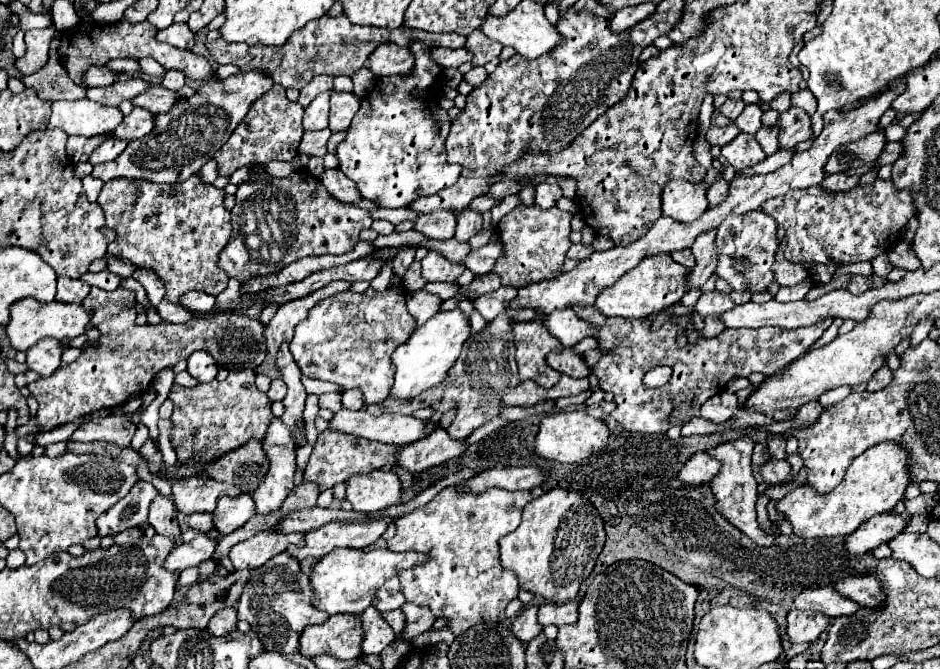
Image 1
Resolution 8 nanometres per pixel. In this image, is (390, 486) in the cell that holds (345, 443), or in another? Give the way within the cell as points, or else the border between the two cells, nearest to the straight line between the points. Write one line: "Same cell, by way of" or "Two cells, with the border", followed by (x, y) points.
Two cells, with the border (346, 483), (346, 480), (348, 478), (351, 478), (354, 474), (363, 474), (382, 469)

